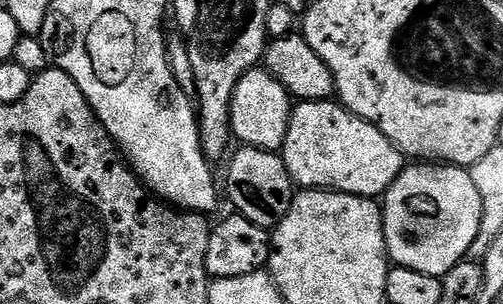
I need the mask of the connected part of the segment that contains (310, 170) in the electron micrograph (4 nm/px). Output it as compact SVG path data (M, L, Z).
M307 99L299 102L291 110L290 124L282 142L280 152L284 165L291 179L302 189L321 189L324 191L343 191L349 195L365 195L367 197L385 196L394 178L404 166L404 156L376 125L367 119L360 118L343 107L341 102L330 99Z

